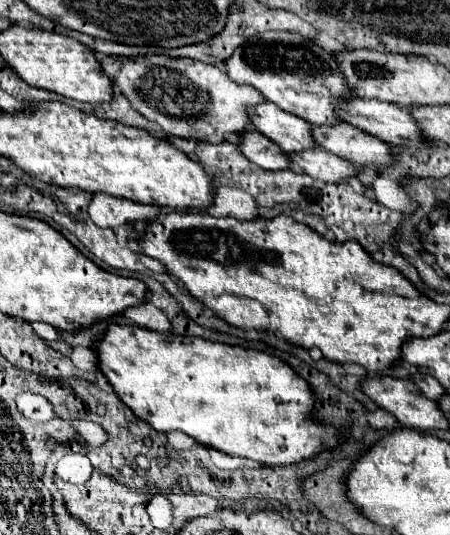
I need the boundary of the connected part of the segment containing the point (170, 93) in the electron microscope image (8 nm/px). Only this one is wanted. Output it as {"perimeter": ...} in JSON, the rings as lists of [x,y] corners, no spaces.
{"perimeter":[[[169,59],[167,63],[163,63],[159,67],[151,67],[147,71],[147,75],[143,77],[141,87],[133,95],[127,95],[127,99],[135,111],[145,115],[149,121],[155,121],[157,125],[161,125],[169,135],[209,141],[209,143],[223,143],[237,133],[245,133],[245,129],[249,129],[249,125],[251,125],[247,111],[253,109],[257,103],[265,103],[261,93],[257,93],[249,85],[233,83],[225,75],[225,71],[219,69],[217,65],[205,65],[205,63],[193,61],[193,59]]]}

